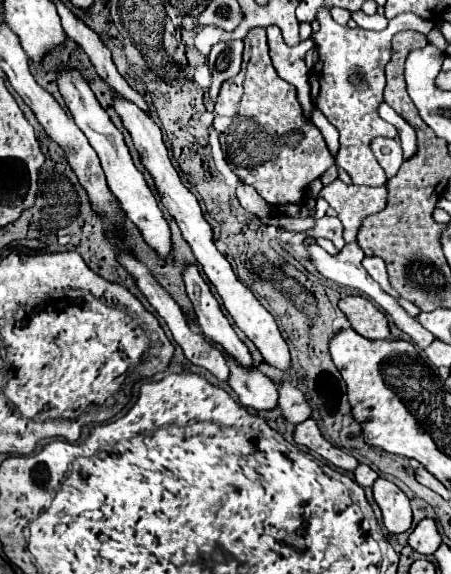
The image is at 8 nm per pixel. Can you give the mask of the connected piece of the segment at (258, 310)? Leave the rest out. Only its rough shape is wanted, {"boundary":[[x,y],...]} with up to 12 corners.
{"boundary":[[114,90],[160,202],[178,222],[234,324],[266,362],[290,354],[272,314],[212,242],[196,196],[168,158],[160,128]]}

